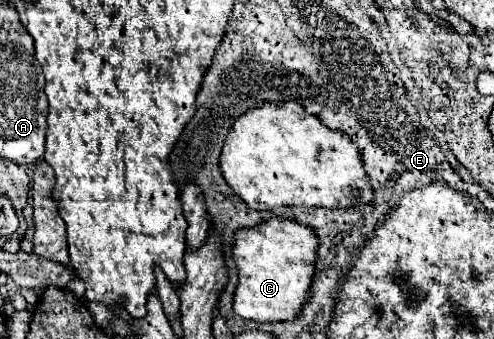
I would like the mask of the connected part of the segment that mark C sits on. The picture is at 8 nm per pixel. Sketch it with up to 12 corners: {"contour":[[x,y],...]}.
{"contour":[[279,216],[235,232],[233,312],[299,316],[319,238]]}

